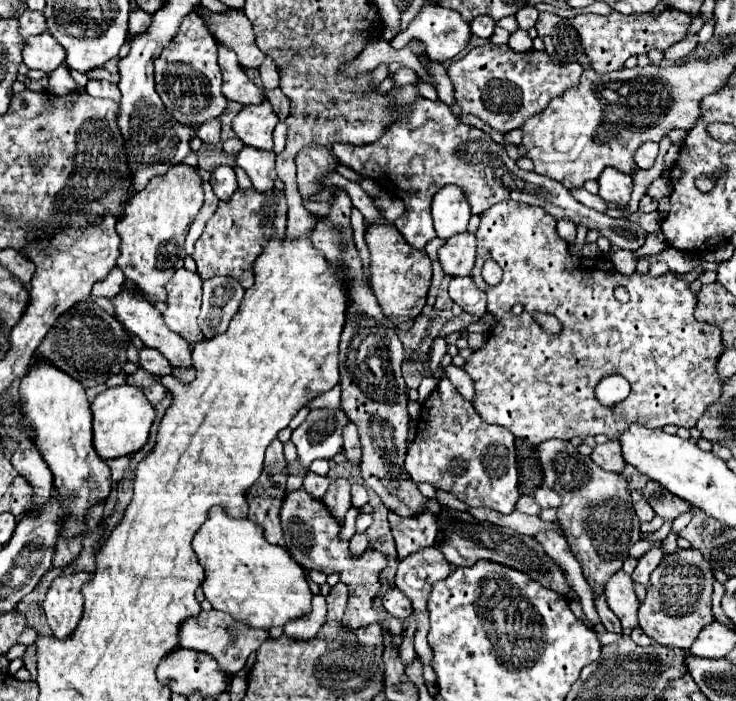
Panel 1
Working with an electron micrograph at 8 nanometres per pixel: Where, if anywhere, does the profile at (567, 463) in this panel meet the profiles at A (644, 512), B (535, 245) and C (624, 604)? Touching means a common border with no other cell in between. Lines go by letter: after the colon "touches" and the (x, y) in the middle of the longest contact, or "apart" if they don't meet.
A: touches (633, 508)
B: touches (553, 438)
C: touches (609, 578)

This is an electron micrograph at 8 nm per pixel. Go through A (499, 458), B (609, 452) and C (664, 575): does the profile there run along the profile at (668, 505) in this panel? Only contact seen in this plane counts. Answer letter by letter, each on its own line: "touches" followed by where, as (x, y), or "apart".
A: apart
B: apart
C: apart

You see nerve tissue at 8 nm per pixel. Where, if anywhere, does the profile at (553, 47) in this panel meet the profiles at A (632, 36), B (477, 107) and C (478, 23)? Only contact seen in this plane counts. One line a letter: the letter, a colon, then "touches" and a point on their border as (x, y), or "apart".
A: touches (579, 39)
B: touches (555, 62)
C: apart

